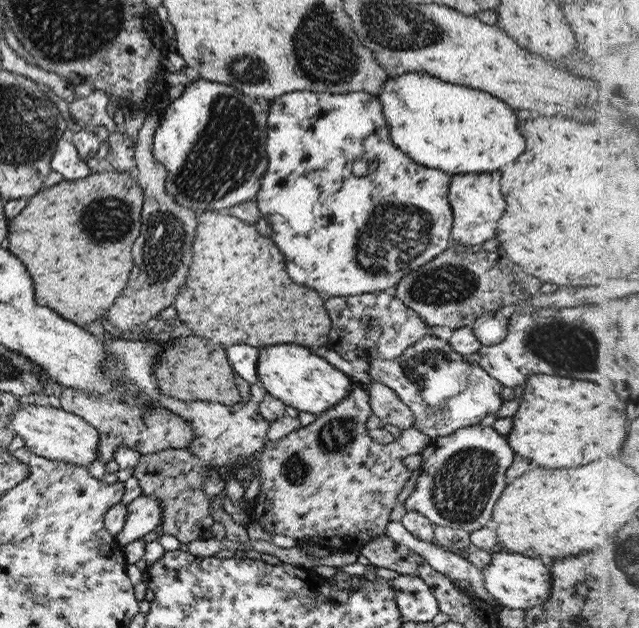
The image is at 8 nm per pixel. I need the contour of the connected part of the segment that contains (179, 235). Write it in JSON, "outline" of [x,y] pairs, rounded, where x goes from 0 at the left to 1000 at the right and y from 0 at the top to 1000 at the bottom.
{"outline":[[[233,178],[210,223],[210,282],[224,307],[219,334],[219,361],[214,379],[205,393],[208,420],[218,425],[216,443],[202,449],[189,471],[167,494],[164,510],[183,525],[211,525],[227,516],[233,506],[250,498],[274,478],[274,470],[293,436],[299,420],[297,404],[308,349],[305,336],[277,325],[257,301],[258,266],[241,253],[236,242],[238,213],[249,196],[246,180]]]}

